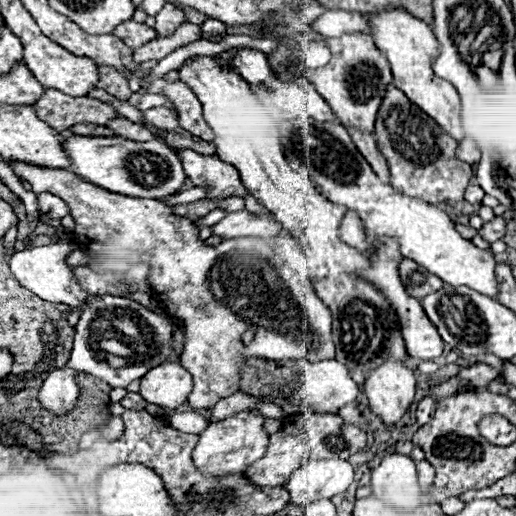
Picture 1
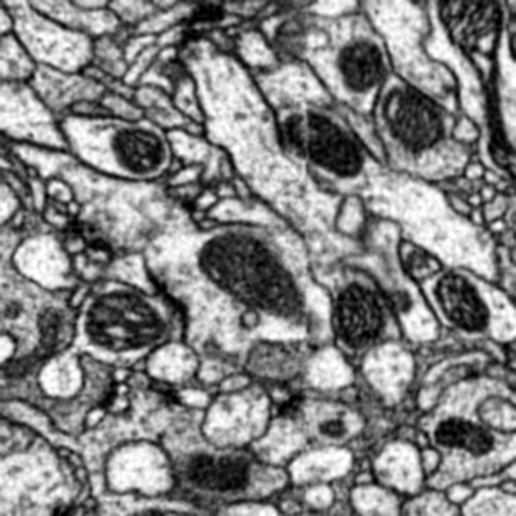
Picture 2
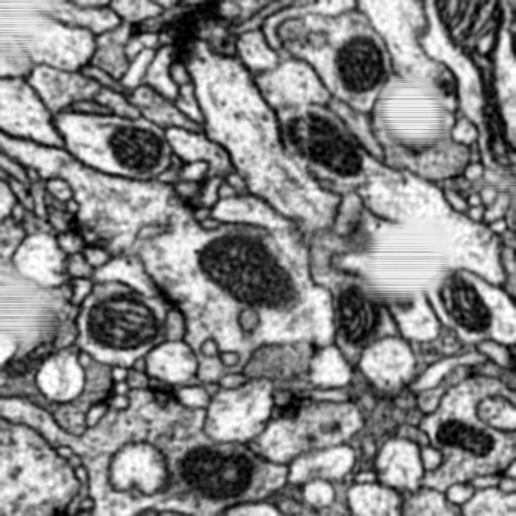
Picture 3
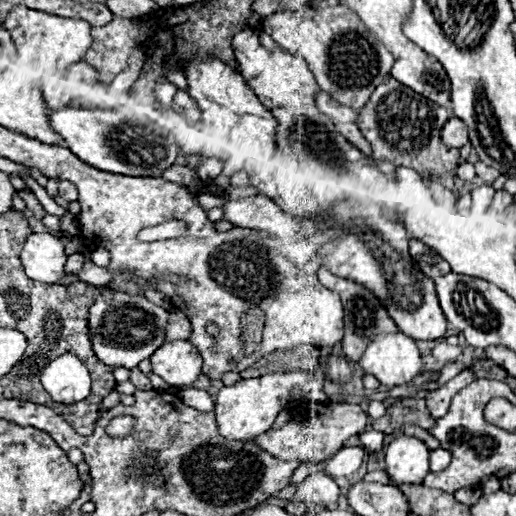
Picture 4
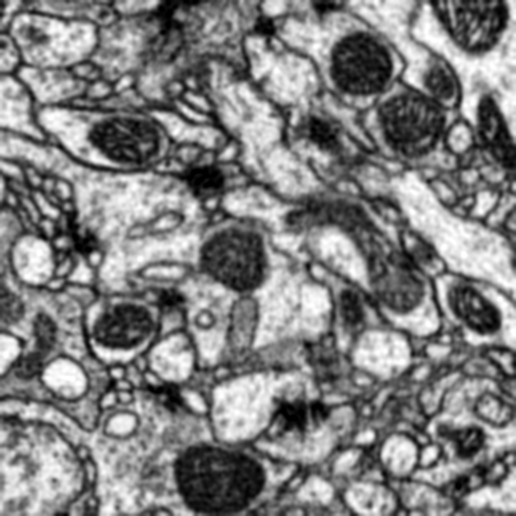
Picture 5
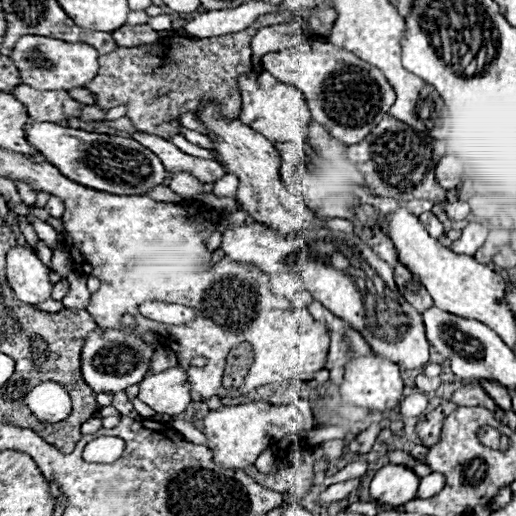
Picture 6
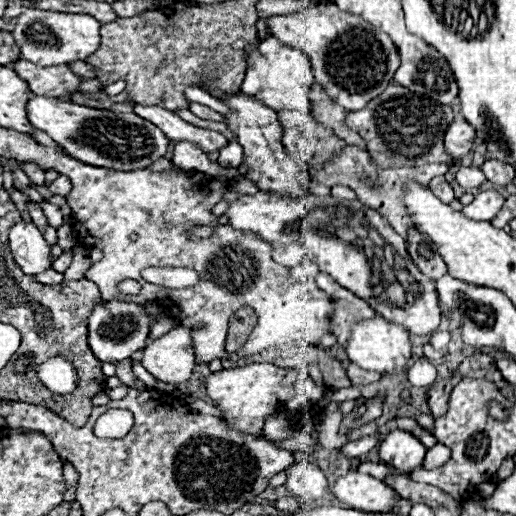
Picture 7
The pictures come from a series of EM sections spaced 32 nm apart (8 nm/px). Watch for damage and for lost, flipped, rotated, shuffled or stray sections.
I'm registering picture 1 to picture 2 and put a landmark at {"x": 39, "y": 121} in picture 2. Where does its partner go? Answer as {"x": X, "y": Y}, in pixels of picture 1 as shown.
{"x": 38, "y": 139}

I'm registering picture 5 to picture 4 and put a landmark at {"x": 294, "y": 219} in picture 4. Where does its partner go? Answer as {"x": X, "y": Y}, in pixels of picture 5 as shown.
{"x": 287, "y": 207}

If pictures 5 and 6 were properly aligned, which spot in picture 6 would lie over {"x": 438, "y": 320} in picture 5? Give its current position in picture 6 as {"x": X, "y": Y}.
{"x": 426, "y": 352}

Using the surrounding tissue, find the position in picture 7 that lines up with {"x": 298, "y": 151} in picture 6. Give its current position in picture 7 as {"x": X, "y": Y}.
{"x": 302, "y": 118}

